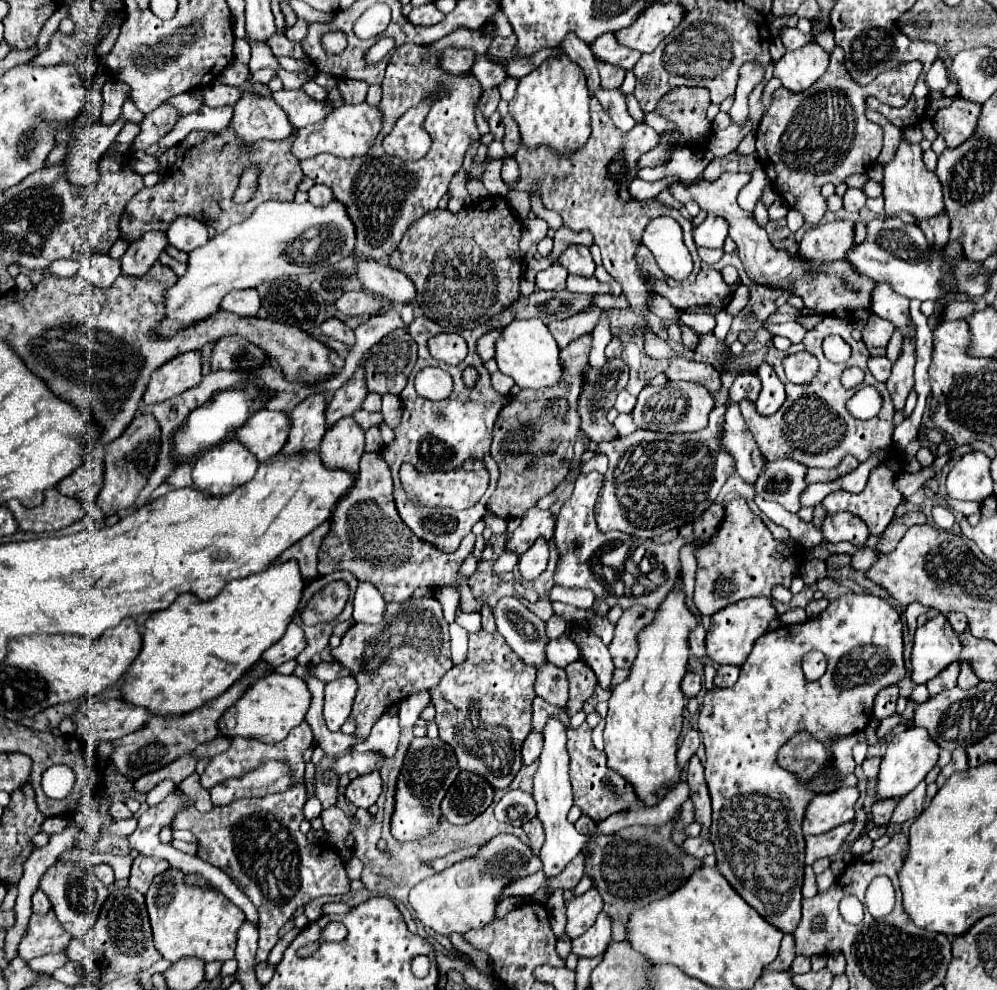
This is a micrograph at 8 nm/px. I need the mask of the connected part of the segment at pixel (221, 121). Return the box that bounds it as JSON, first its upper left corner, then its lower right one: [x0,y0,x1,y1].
[155,106,233,160]

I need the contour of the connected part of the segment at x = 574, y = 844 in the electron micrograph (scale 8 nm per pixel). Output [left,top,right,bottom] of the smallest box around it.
[533,718,587,876]

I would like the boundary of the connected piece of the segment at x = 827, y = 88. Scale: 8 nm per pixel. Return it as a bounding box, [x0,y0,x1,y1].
[755,48,883,224]

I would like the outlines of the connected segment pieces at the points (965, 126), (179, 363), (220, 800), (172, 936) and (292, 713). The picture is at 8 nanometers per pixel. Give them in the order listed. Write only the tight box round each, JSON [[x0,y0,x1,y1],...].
[[933,100,981,148],[143,350,201,404],[209,760,295,806],[147,868,245,962],[217,672,311,744]]

